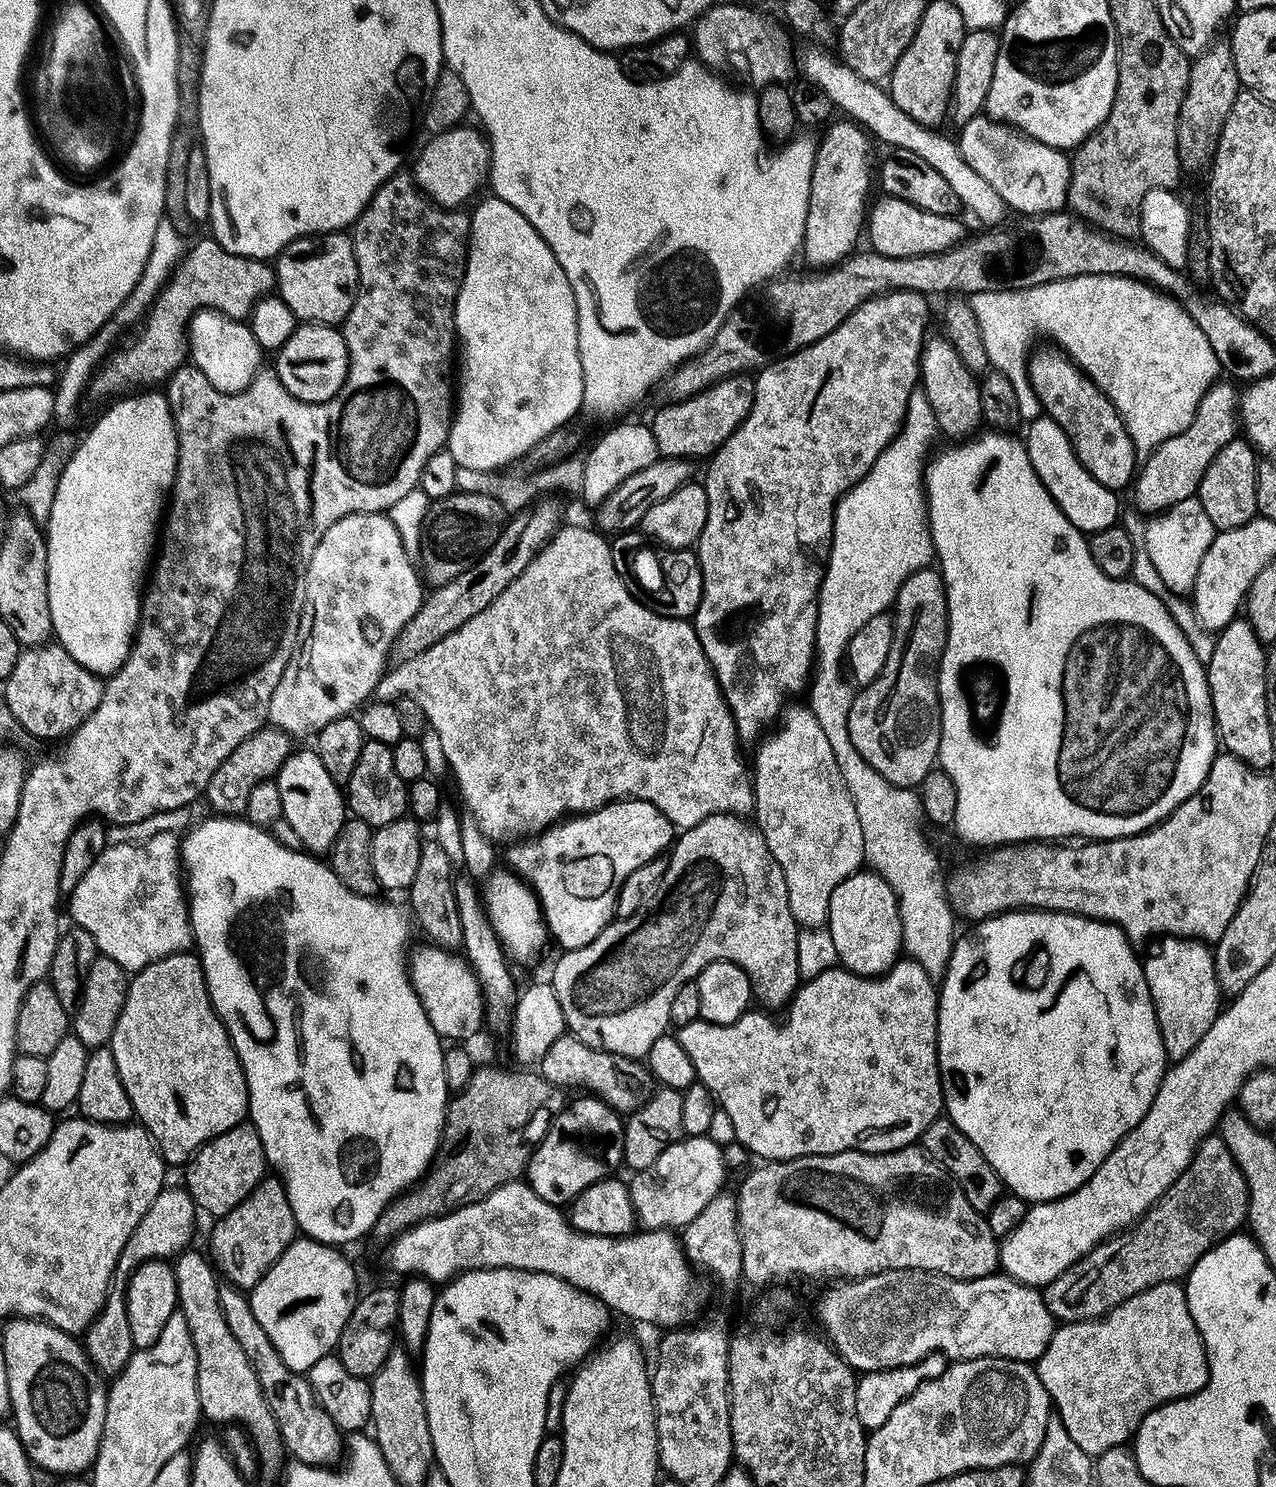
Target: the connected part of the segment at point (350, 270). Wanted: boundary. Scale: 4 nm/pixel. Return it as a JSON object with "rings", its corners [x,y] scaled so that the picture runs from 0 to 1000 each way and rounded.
{"rings":[[[269,155],[263,156],[262,176],[254,183],[255,175],[255,165],[249,165],[246,169],[236,175],[232,175],[229,168],[222,169],[218,173],[218,177],[223,180],[218,183],[218,198],[224,203],[224,206],[227,206],[233,216],[266,219],[274,211],[279,195],[279,168],[275,161]]]}

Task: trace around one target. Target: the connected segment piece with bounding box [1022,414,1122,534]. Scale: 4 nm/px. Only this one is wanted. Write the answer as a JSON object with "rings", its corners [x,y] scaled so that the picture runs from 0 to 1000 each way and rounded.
{"rings":[[[815,278],[813,282],[806,284],[806,291],[801,293],[801,298],[806,304],[810,319],[813,319],[817,327],[820,327],[832,346],[839,348],[843,356],[855,359],[871,355],[875,352],[879,344],[879,341],[878,342],[877,338],[875,337],[875,332],[865,328],[864,324],[857,322],[848,313],[839,297],[837,297],[837,293],[832,289],[832,286],[829,286],[829,284],[826,284],[820,278]]]}

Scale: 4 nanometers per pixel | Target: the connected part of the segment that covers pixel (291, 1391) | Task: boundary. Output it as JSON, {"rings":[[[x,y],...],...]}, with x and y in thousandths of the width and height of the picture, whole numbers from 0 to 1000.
{"rings":[[[176,865],[172,867],[172,875],[174,881],[177,884],[177,890],[180,892],[180,897],[187,900],[187,905],[193,908],[193,913],[196,913],[199,919],[204,934],[207,935],[207,942],[209,943],[219,960],[223,974],[228,978],[230,976],[229,979],[238,985],[266,985],[268,977],[270,976],[270,966],[267,961],[264,960],[261,955],[255,952],[254,948],[251,946],[245,936],[245,931],[241,927],[237,925],[230,924],[224,919],[224,916],[221,916],[212,900],[208,900],[208,894],[202,892],[202,886],[199,886],[197,880],[194,877],[194,872],[187,866]]]}

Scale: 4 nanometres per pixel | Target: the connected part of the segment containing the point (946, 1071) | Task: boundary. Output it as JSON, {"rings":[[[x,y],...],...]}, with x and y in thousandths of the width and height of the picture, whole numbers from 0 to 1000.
{"rings":[[[794,612],[782,616],[775,616],[774,618],[767,619],[763,624],[765,625],[763,627],[757,627],[756,629],[755,627],[749,634],[746,636],[746,644],[738,657],[740,662],[737,661],[735,664],[734,711],[737,715],[737,730],[740,734],[739,747],[743,753],[748,755],[748,757],[751,757],[751,760],[754,760],[754,763],[757,763],[757,765],[760,765],[760,768],[763,768],[763,771],[766,771],[766,773],[770,773],[770,779],[773,779],[773,781],[776,781],[776,784],[782,790],[784,797],[792,804],[799,804],[806,808],[828,807],[842,800],[845,800],[845,798],[848,798],[853,794],[854,790],[857,790],[857,787],[861,787],[861,784],[864,784],[864,781],[876,771],[879,765],[882,763],[886,763],[886,760],[889,760],[889,757],[892,757],[892,755],[895,755],[898,746],[901,746],[901,741],[904,741],[904,736],[908,736],[909,726],[911,725],[914,720],[914,711],[911,703],[911,695],[908,693],[908,687],[906,687],[906,680],[903,676],[901,666],[898,663],[897,649],[894,644],[890,644],[891,638],[888,637],[884,630],[882,629],[881,626],[875,621],[869,621],[867,619],[856,619],[853,616],[843,616],[841,613]]]}

